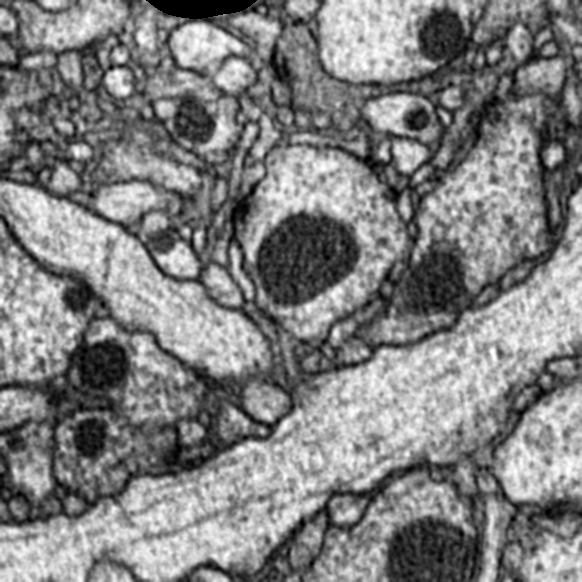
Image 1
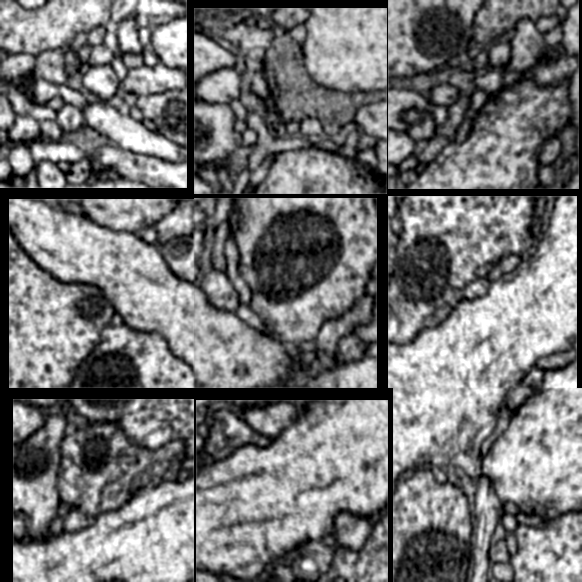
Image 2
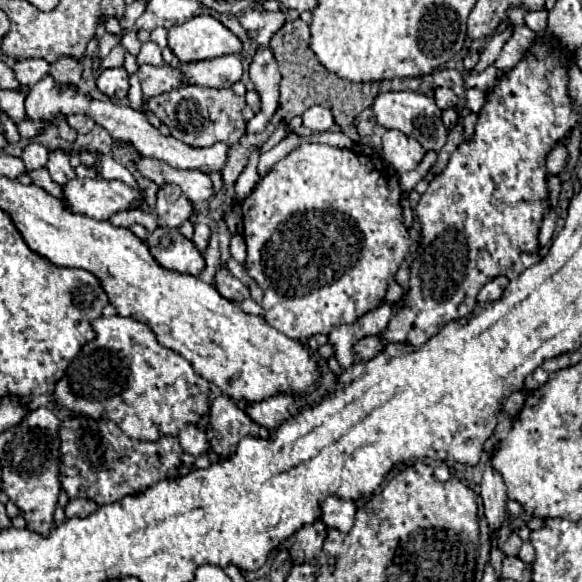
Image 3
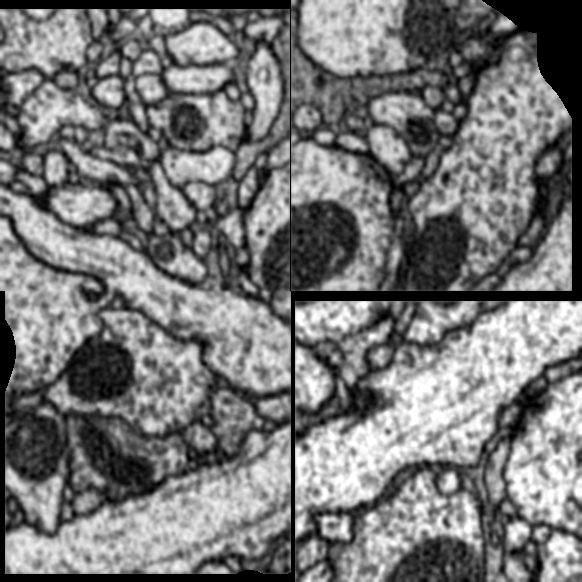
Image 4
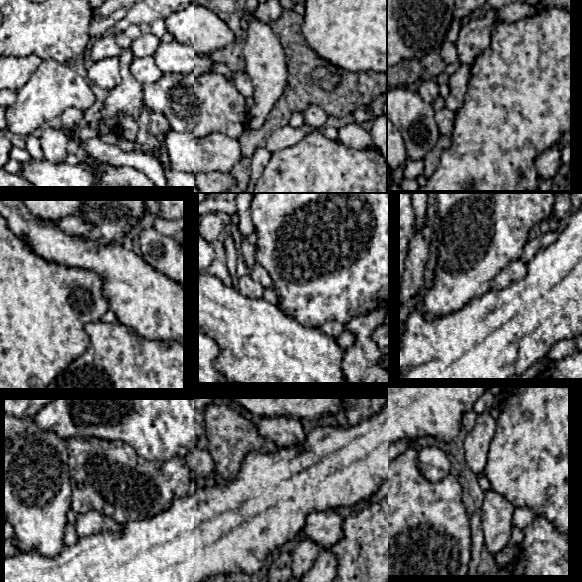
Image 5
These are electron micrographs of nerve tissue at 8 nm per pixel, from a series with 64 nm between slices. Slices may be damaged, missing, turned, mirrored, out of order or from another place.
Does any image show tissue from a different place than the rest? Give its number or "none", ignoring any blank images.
none

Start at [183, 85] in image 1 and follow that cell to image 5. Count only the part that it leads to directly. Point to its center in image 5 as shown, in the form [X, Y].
[143, 69]

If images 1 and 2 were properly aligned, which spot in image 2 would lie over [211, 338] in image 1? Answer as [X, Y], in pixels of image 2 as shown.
[204, 344]

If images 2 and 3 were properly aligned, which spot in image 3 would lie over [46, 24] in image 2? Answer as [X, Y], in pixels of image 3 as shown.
[65, 26]

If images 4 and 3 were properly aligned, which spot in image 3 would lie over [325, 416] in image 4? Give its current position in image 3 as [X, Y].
[321, 406]

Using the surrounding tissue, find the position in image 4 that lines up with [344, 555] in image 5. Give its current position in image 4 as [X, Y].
[349, 555]

